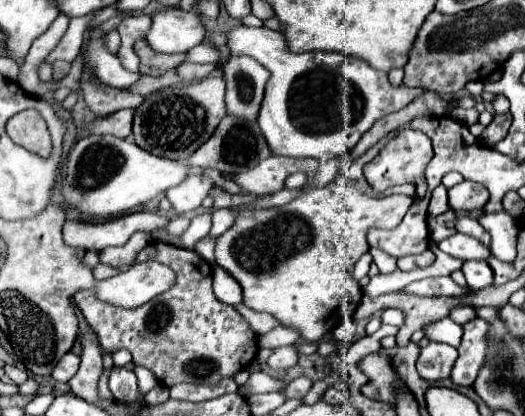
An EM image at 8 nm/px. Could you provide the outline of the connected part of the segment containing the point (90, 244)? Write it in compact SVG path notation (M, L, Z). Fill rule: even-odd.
M129 213L119 219L111 219L105 223L81 223L67 221L63 227L63 239L67 245L85 249L85 251L103 251L111 245L125 245L127 239L137 233L153 233L155 229L167 227L169 219L161 213Z

